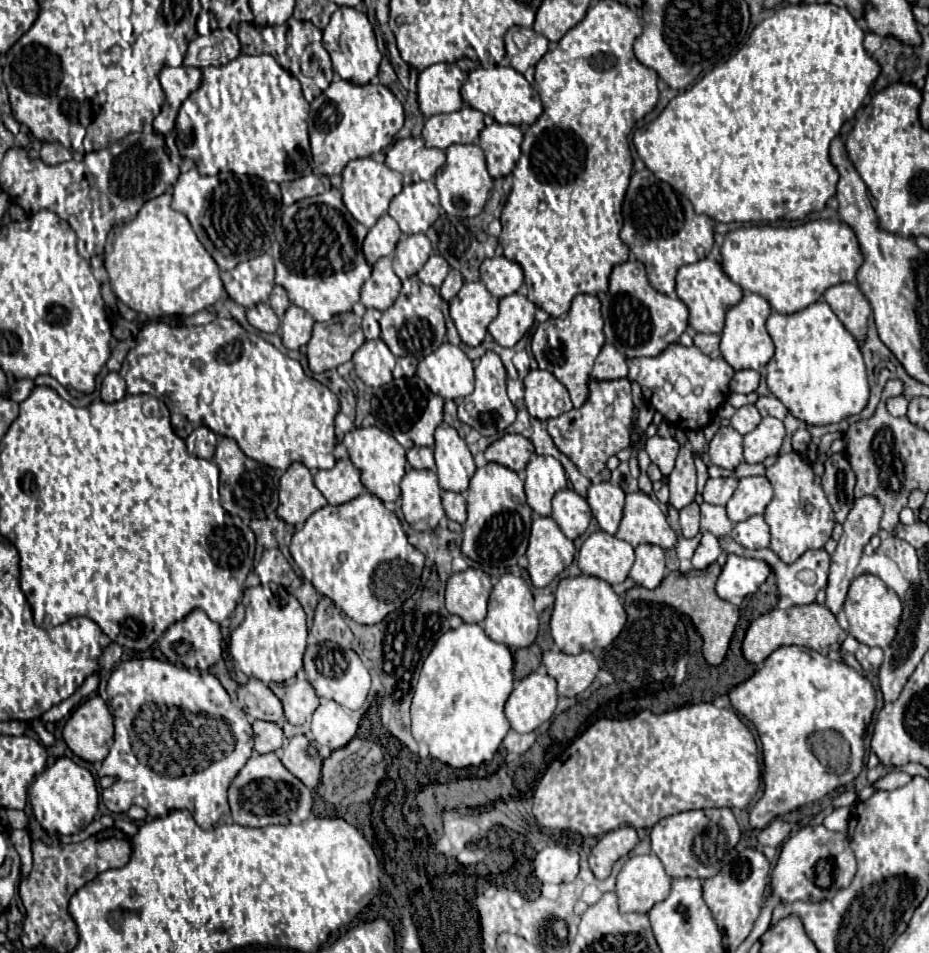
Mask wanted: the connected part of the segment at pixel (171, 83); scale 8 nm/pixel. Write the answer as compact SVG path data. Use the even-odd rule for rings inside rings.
M165 67L159 75L161 87L165 91L165 103L161 107L161 113L155 117L153 127L167 135L173 129L177 111L181 103L199 87L201 83L201 71L195 67Z

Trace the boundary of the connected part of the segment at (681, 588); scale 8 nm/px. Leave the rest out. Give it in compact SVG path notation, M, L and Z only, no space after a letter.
M711 563L705 571L701 571L701 575L673 571L673 575L667 575L657 589L645 589L645 587L635 585L629 591L629 599L631 601L641 599L641 601L649 601L649 603L665 603L665 605L671 605L677 611L689 615L693 625L697 627L699 635L703 637L703 657L707 659L709 665L719 665L729 649L729 641L731 641L735 625L739 621L739 609L715 593L715 581L717 581L719 573L721 573L719 563Z

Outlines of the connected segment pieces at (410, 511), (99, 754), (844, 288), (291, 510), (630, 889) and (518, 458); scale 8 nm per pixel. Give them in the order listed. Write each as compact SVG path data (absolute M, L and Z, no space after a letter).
M409 469L401 479L401 511L415 531L431 531L445 517L437 473Z
M95 695L91 699L87 699L83 705L79 705L65 723L63 739L77 757L81 757L89 763L103 761L113 745L113 715L111 715L107 703L99 695Z
M857 283L833 285L823 293L823 299L829 303L833 313L857 341L865 339L865 327L871 315L871 305L859 291Z
M295 461L281 475L279 486L279 507L277 515L289 525L303 525L311 513L325 507L327 499L313 485L311 471Z
M633 855L625 861L617 875L617 901L621 913L647 913L653 903L669 895L671 877L665 873L661 861L649 855Z
M507 433L487 447L485 459L505 465L513 471L521 471L529 463L533 451L535 449L529 439L525 439L523 435L517 435L517 433L513 433L513 435Z

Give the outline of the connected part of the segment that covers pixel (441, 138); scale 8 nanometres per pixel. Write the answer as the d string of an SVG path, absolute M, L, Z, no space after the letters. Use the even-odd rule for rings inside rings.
M465 105L455 113L429 117L423 127L423 141L437 149L447 149L453 143L475 143L483 127L481 111Z

